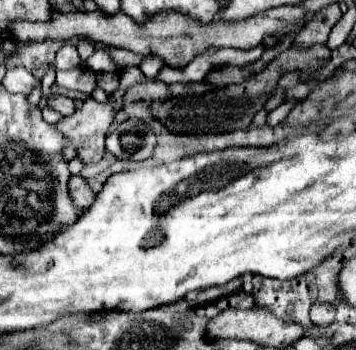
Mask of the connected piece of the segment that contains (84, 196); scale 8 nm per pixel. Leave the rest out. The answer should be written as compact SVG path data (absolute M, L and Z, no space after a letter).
M70 176L68 192L70 192L70 198L72 198L72 202L78 210L88 208L94 202L94 196L96 196L96 194L92 194L92 190L88 190L86 180L80 178L80 176Z

